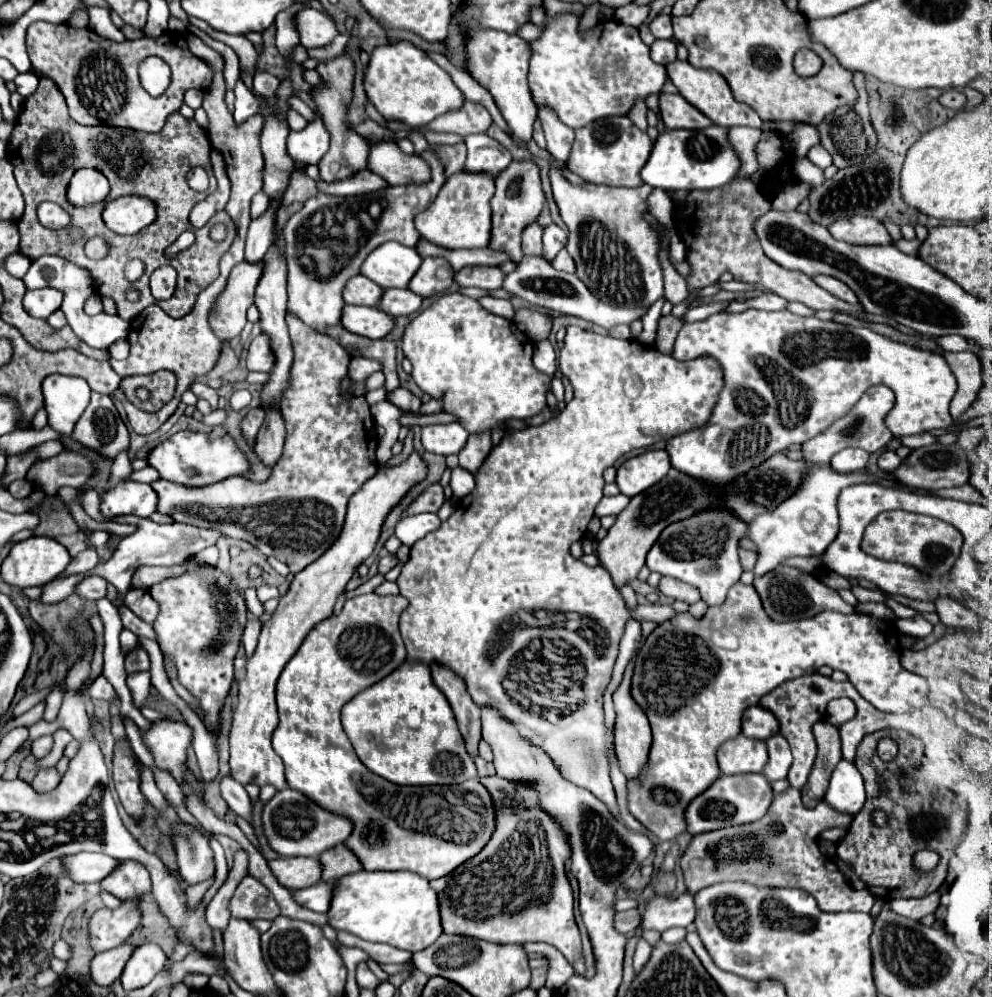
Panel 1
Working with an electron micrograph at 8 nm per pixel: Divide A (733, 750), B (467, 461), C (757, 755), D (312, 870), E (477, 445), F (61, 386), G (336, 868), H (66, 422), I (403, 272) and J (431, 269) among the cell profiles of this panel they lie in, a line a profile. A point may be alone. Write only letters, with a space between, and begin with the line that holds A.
A C
B E
D
F H
G
I
J

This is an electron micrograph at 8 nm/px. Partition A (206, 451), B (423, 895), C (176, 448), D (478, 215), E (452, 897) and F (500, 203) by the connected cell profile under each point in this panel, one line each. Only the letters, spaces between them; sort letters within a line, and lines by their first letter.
A C
B
D
E
F

